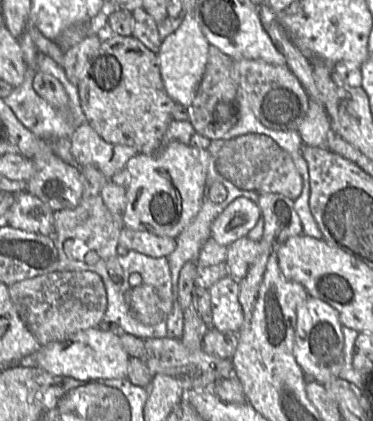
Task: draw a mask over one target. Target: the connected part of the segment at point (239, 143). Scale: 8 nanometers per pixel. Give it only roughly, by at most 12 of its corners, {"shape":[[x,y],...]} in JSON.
{"shape":[[249,133],[225,142],[218,172],[259,191],[281,147]]}

